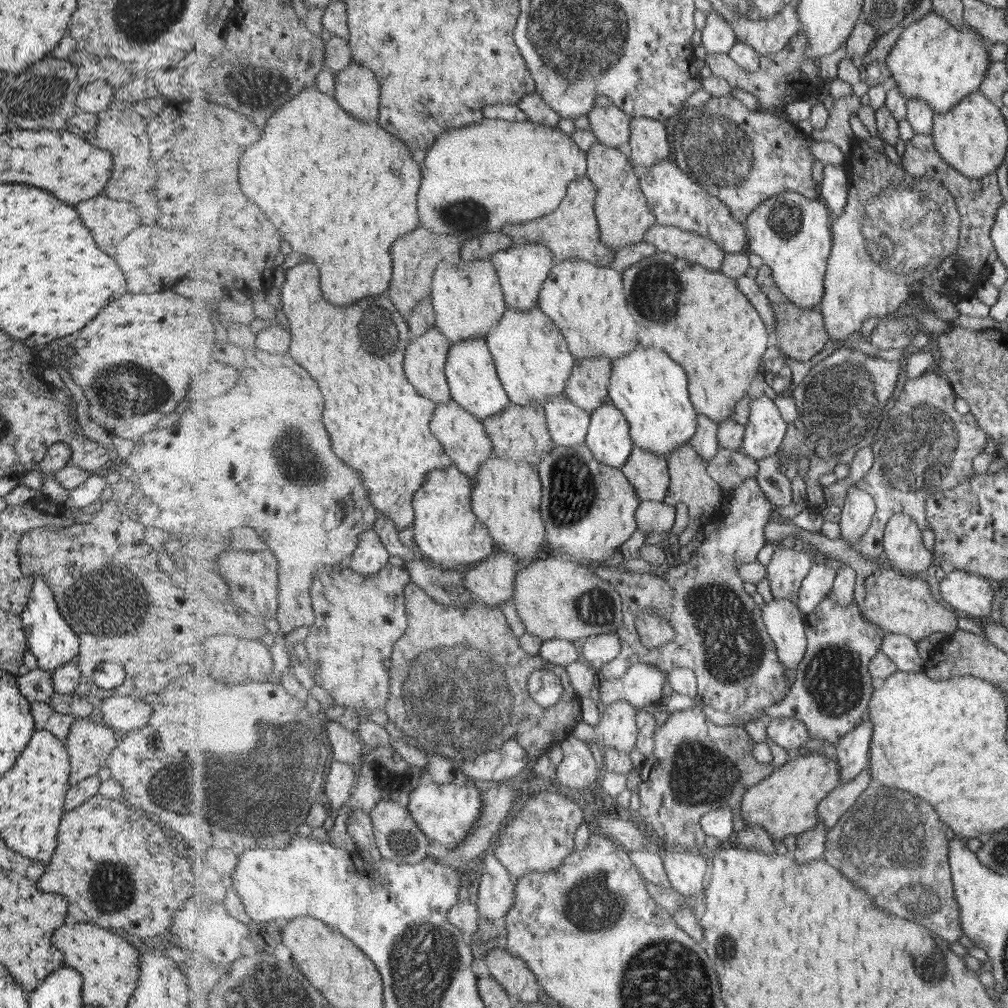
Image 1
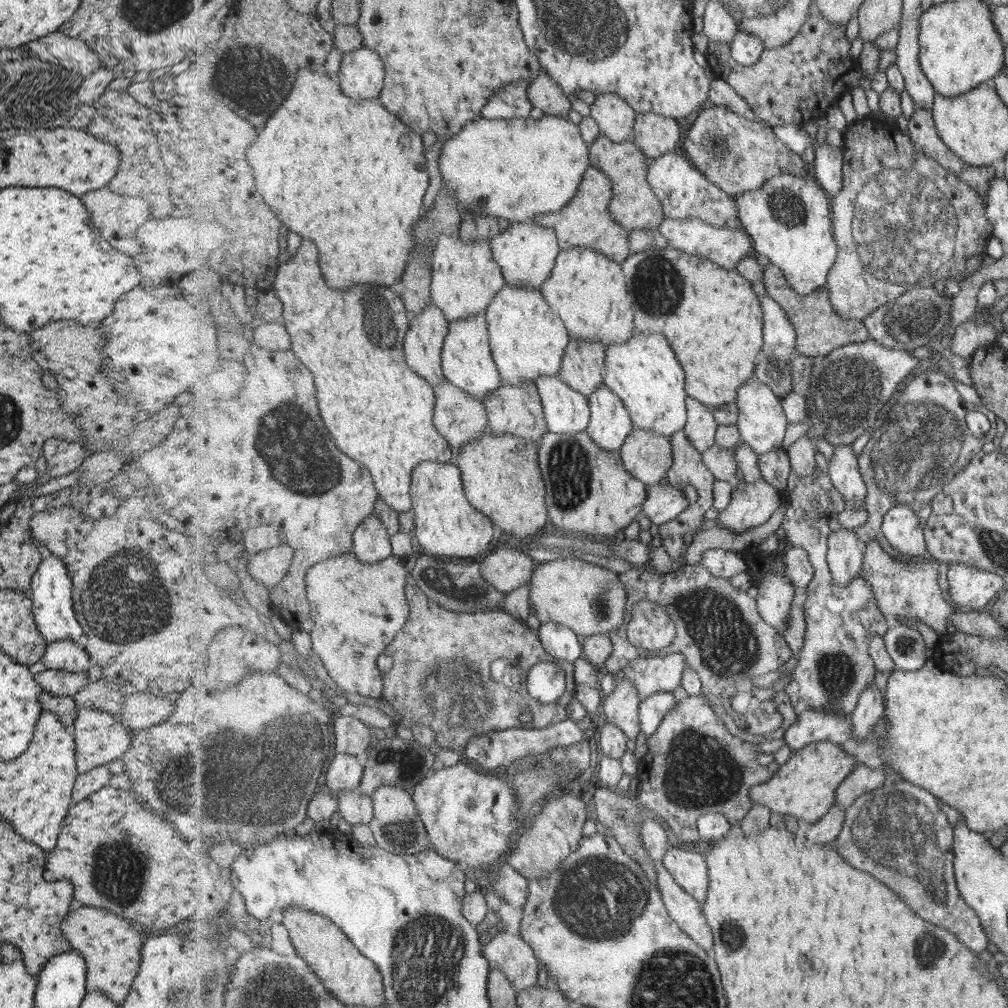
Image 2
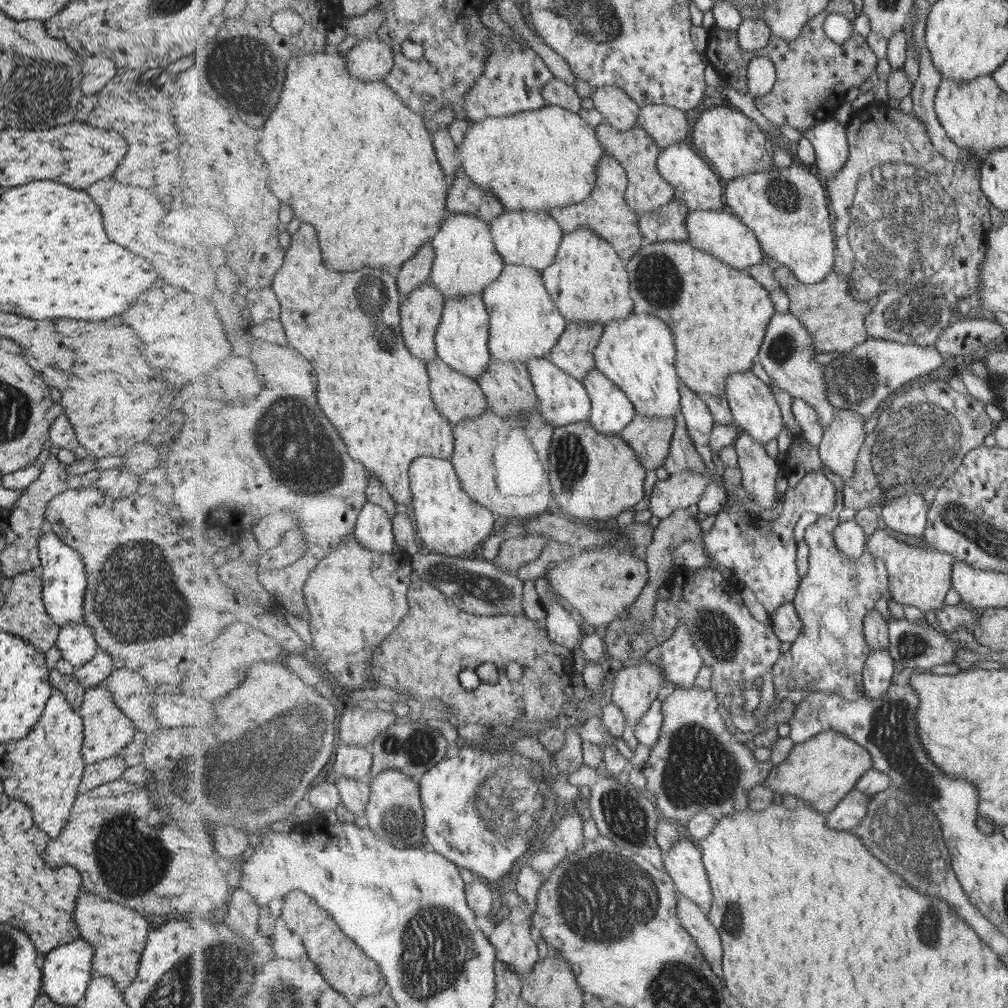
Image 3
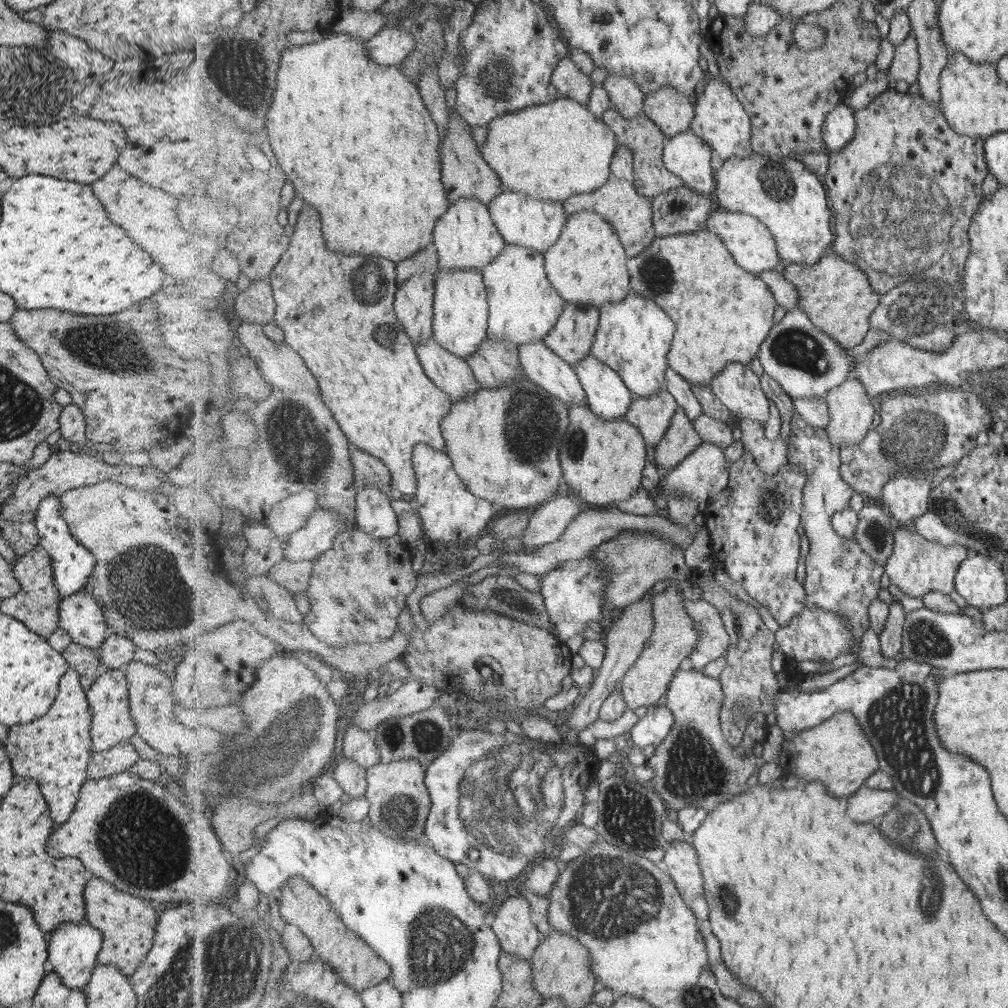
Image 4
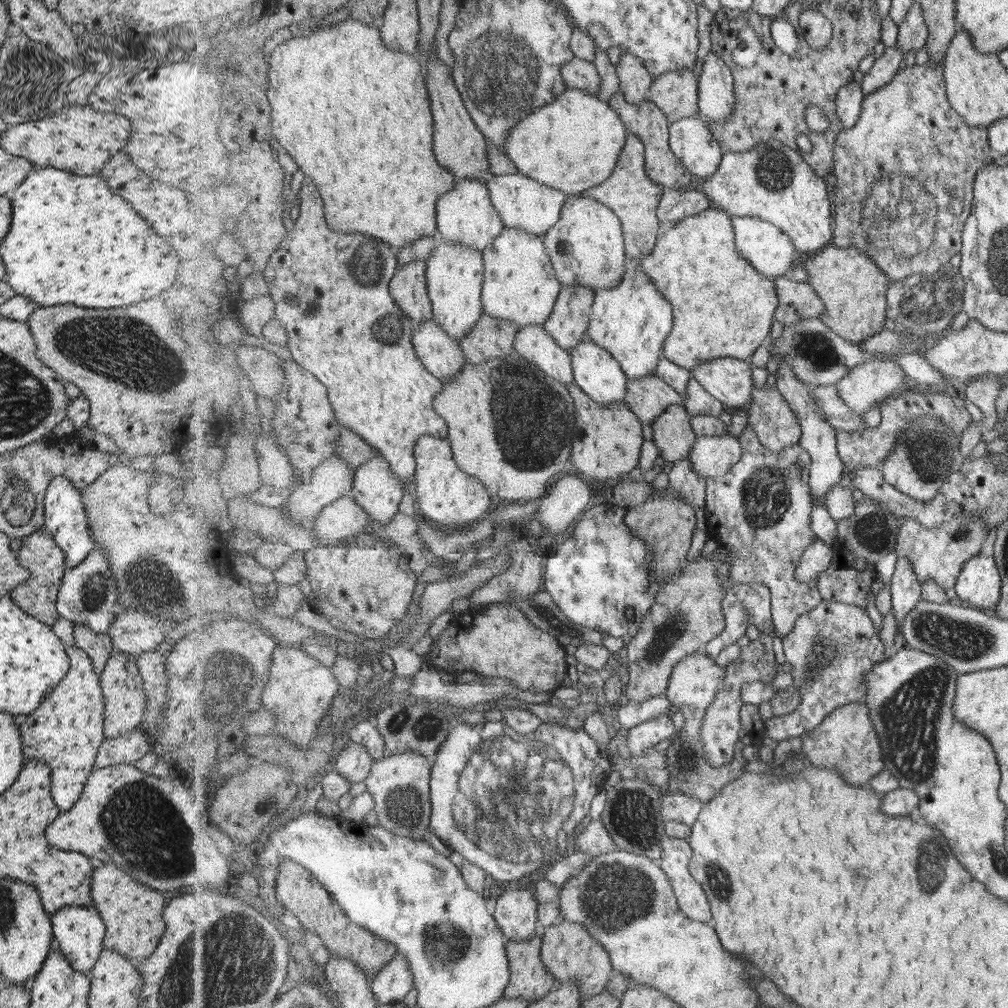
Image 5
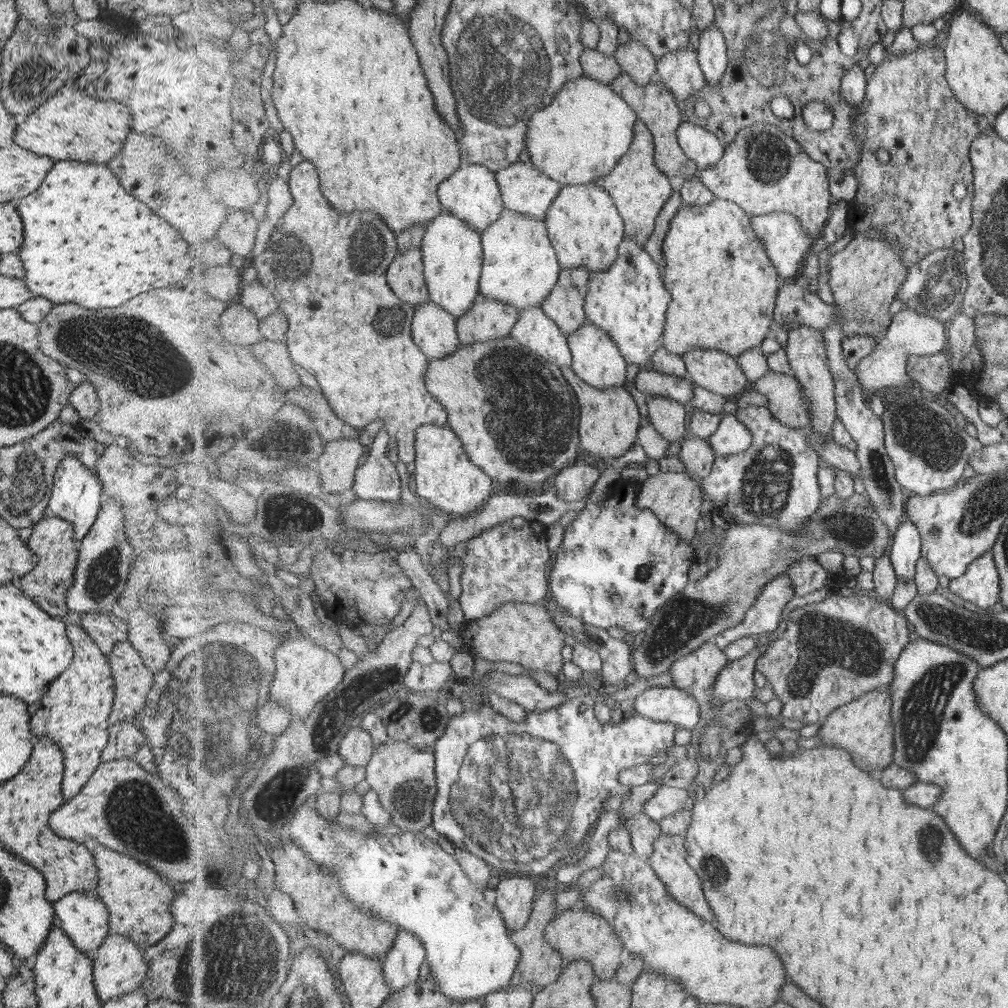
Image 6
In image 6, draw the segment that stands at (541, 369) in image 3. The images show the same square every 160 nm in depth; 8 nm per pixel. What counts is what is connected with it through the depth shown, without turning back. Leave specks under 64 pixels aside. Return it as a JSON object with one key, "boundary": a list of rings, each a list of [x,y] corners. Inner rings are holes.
{"boundary":[[[542,306],[520,311],[511,336],[533,349],[544,361],[556,362],[562,368],[572,366],[568,336]]]}

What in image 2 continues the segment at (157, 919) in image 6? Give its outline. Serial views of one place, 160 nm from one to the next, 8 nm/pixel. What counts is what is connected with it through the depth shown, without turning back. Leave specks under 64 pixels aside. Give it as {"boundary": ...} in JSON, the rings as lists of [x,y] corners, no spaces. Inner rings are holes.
{"boundary":[[[77,906],[71,910],[61,922],[60,929],[71,949],[76,950],[85,961],[85,990],[100,990],[120,1006],[135,978],[144,937],[127,919],[93,906]]]}

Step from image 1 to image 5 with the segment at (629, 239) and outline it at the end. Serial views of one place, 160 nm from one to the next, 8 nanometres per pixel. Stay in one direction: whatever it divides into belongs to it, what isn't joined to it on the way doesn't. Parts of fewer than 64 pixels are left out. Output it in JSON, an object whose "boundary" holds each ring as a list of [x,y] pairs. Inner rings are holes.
{"boundary":[[[619,88],[618,93],[613,93],[609,100],[610,105],[622,116],[628,126],[628,132],[637,134],[645,143],[645,169],[649,178],[666,189],[686,188],[695,181],[695,177],[685,168],[684,164],[673,154],[670,142],[670,122],[664,110],[656,102],[649,99],[639,104],[630,103],[625,93]]]}

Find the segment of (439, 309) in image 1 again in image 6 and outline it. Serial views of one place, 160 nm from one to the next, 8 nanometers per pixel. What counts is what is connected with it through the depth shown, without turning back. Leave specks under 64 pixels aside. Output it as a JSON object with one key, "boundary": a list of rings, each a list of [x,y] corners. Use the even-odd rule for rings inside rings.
{"boundary":[[[471,163],[457,170],[457,173],[440,185],[438,193],[443,210],[465,220],[469,226],[481,234],[487,227],[497,222],[505,210],[504,196],[497,184],[496,174],[481,164]]]}

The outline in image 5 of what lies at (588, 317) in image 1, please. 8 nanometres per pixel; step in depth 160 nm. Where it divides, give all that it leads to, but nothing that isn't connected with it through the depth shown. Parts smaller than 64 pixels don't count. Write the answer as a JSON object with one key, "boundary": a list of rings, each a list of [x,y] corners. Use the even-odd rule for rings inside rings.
{"boundary":[[[583,194],[570,195],[561,210],[561,220],[546,232],[543,239],[563,286],[585,286],[595,292],[621,286],[626,271],[626,260],[629,257],[626,253],[624,228],[617,214],[605,203]]]}

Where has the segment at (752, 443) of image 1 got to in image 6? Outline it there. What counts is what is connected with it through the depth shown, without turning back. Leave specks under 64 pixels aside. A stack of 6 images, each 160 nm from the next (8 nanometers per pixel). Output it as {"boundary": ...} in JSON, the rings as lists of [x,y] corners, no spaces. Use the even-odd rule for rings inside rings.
{"boundary":[[[695,347],[682,357],[695,384],[726,399],[734,400],[751,387],[737,358],[725,351]]]}

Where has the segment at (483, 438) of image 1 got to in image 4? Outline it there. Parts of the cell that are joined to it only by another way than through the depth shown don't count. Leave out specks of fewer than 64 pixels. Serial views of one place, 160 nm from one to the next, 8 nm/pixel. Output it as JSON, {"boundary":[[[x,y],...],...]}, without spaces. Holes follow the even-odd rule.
{"boundary":[[[434,337],[417,346],[416,353],[429,378],[449,393],[453,403],[482,388],[468,361],[441,346]]]}

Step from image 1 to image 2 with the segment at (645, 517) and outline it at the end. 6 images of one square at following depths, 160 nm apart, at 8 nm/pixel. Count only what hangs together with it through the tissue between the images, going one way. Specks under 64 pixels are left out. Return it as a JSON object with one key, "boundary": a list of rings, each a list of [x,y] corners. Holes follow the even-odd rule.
{"boundary":[[[657,483],[647,486],[647,489],[648,497],[644,502],[643,514],[651,523],[659,525],[675,520],[690,505],[683,490],[672,484],[663,486]]]}

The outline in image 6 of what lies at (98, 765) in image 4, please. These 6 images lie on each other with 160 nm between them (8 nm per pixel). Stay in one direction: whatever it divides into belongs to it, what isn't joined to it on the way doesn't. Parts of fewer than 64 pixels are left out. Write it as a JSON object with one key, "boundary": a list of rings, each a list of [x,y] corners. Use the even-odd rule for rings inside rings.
{"boundary":[[[120,720],[108,727],[108,739],[101,751],[100,762],[115,759],[131,759],[139,748],[147,742],[143,733],[130,720]]]}

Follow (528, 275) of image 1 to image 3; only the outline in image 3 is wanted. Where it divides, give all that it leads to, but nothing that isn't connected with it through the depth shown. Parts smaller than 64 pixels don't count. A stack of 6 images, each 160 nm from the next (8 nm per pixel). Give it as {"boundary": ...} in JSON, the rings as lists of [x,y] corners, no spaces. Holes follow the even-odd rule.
{"boundary":[[[506,210],[493,220],[492,233],[505,264],[535,267],[542,272],[553,264],[566,234],[563,234],[559,222],[548,211]]]}

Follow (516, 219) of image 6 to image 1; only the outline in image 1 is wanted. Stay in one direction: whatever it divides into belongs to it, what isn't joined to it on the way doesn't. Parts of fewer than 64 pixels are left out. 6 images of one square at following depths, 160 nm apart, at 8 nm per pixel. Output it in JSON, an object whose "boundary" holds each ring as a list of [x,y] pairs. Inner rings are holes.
{"boundary":[[[538,304],[528,311],[508,307],[500,323],[491,329],[485,339],[511,403],[544,405],[551,395],[566,392],[576,359],[562,330]]]}

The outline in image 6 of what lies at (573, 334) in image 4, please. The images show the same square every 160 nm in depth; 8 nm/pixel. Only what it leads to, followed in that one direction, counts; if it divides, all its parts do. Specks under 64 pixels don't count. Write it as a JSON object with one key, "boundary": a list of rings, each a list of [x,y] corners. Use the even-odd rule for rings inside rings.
{"boundary":[[[589,267],[562,269],[553,294],[542,302],[543,310],[567,336],[587,321],[585,303],[592,273]]]}

